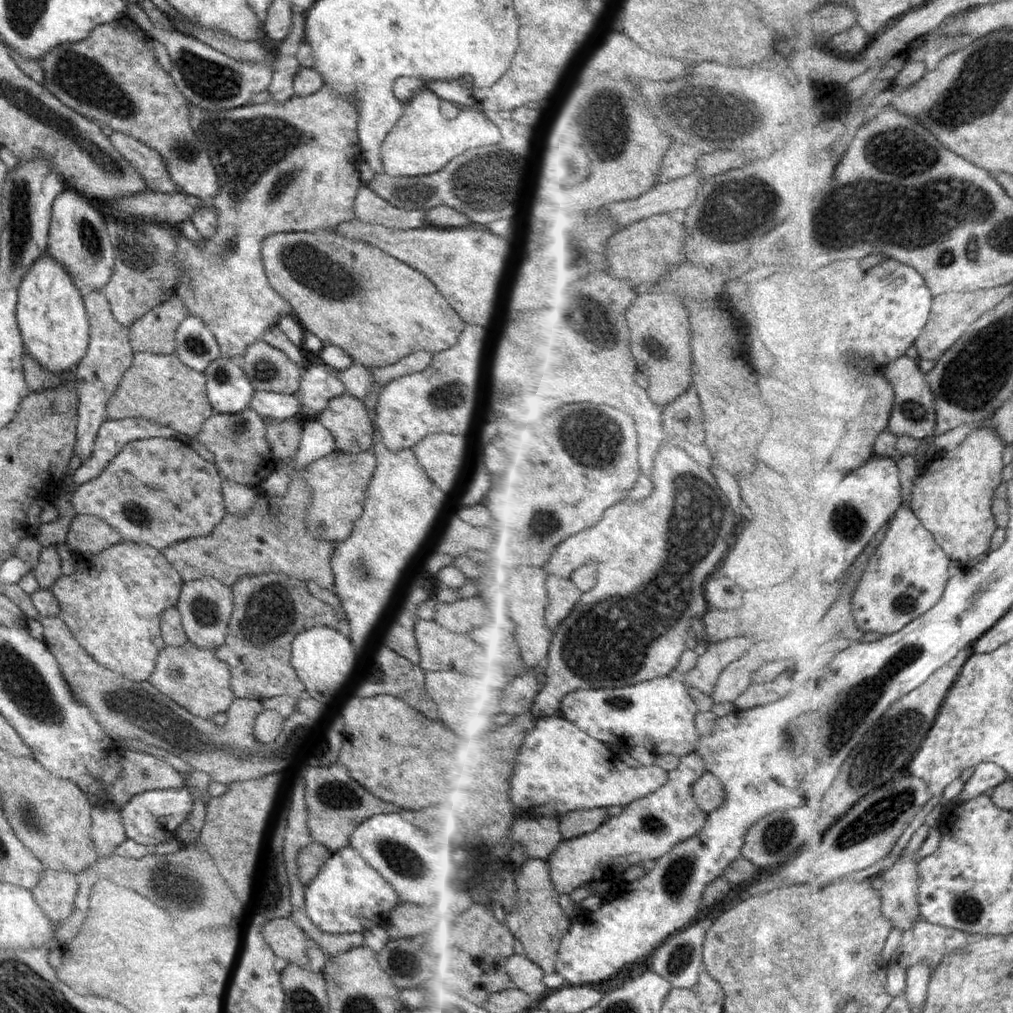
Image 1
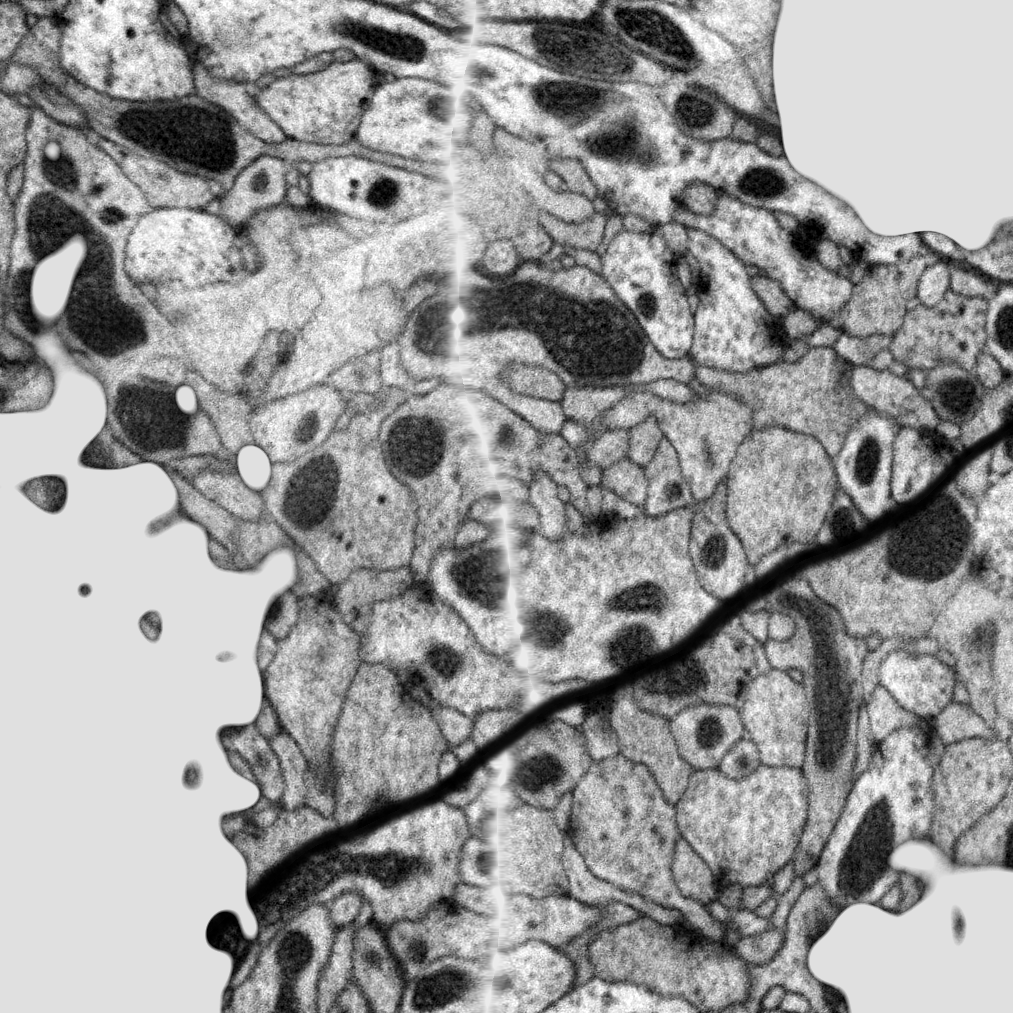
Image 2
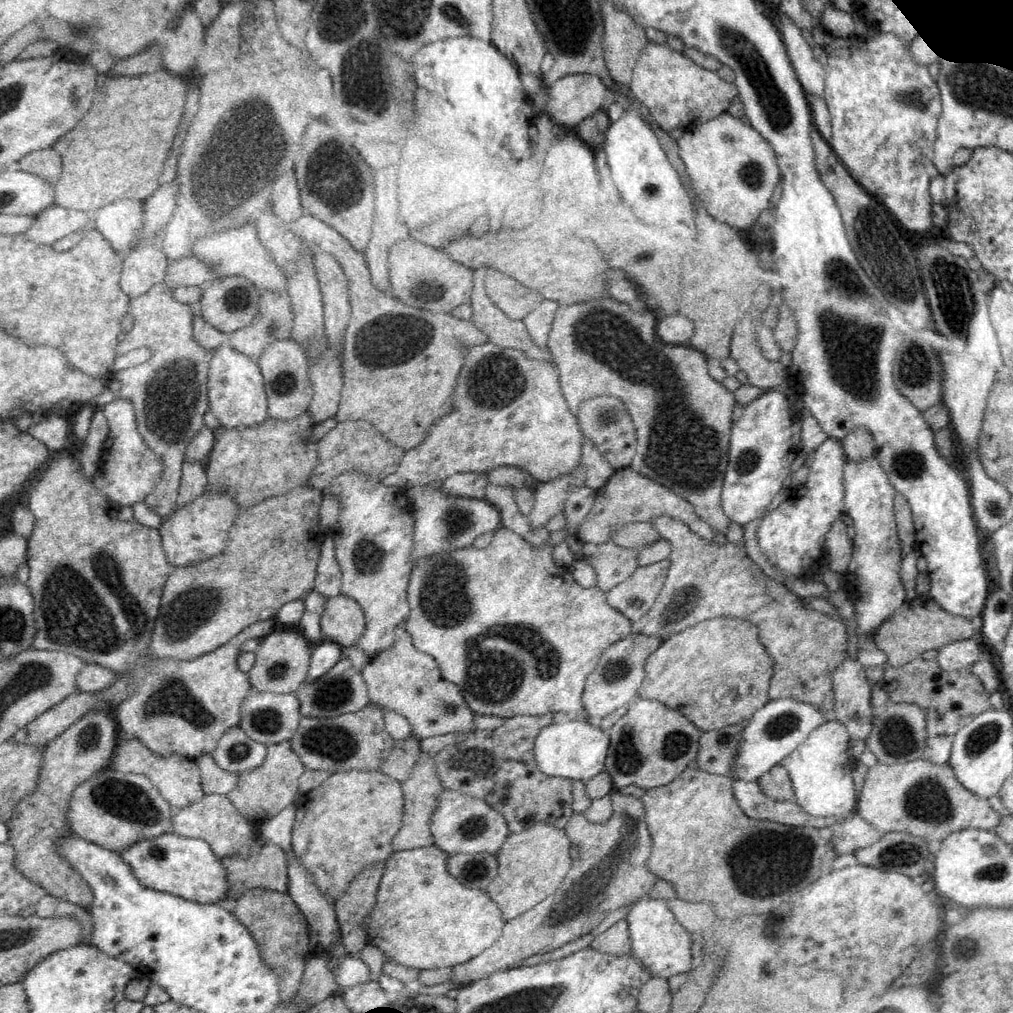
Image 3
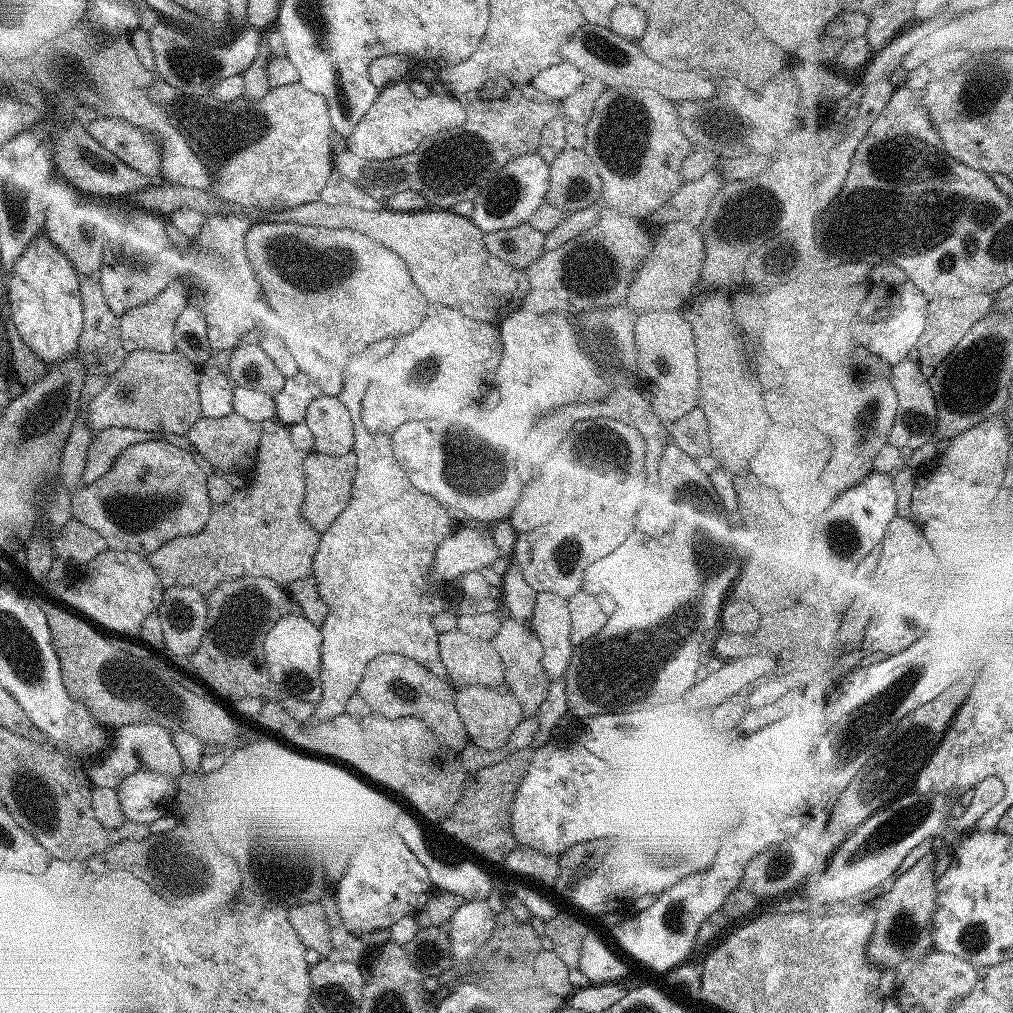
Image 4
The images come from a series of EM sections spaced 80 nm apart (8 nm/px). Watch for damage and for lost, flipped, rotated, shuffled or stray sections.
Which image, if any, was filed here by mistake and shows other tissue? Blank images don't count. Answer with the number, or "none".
none

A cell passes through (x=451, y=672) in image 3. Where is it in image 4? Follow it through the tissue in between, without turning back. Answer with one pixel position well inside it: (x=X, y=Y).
(x=373, y=565)

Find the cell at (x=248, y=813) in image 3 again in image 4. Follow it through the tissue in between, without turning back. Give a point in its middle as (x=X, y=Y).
(x=156, y=392)

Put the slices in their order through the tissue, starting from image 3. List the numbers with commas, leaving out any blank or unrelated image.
3, 2, 1, 4

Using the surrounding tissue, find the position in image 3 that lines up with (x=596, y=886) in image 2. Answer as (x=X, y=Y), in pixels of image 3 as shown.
(x=286, y=848)

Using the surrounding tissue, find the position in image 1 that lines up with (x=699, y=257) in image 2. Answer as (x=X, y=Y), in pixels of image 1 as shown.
(x=645, y=771)

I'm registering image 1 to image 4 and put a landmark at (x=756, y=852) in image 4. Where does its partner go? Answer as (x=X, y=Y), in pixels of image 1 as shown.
(x=751, y=827)

